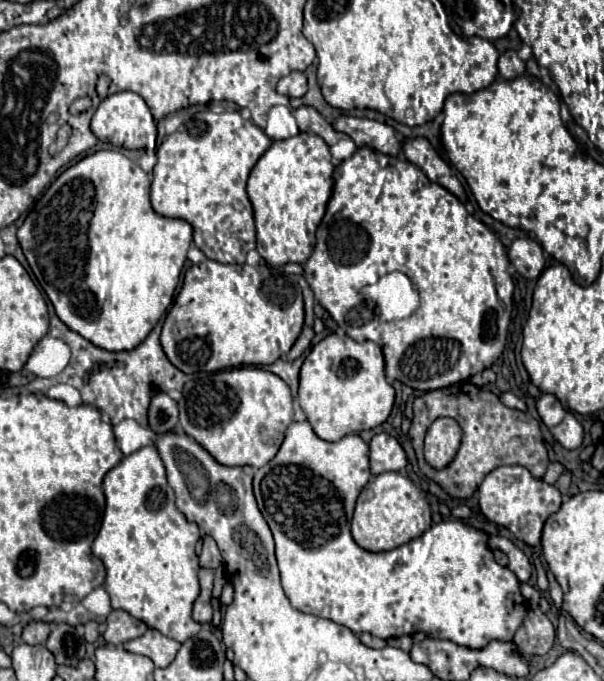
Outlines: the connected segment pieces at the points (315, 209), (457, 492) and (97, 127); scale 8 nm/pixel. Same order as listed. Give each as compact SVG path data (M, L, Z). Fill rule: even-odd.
M300 132L288 140L272 142L260 156L248 178L248 198L254 206L258 252L272 266L288 262L304 264L316 244L316 228L326 212L334 178L328 144L310 132Z
M460 382L448 388L426 392L414 400L414 418L410 426L410 440L416 450L420 470L434 482L438 482L448 494L458 498L470 498L484 476L504 464L520 464L532 472L534 478L542 478L548 468L548 452L542 442L538 422L522 410L512 410L504 406L496 394L480 390L472 382ZM440 416L450 416L462 426L462 446L454 462L444 470L434 470L426 464L422 454L426 428Z
M116 92L106 96L100 106L96 108L90 124L94 136L102 142L108 142L112 146L128 150L148 149L155 150L157 140L157 126L150 114L150 108L146 106L144 98L134 92Z

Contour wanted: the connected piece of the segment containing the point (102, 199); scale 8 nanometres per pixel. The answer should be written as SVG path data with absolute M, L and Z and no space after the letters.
M100 150L94 152L90 156L84 156L80 162L72 164L68 170L64 170L52 184L50 188L36 200L34 208L30 210L30 214L26 216L24 224L18 228L18 242L24 250L24 256L38 280L38 284L44 288L44 292L48 294L56 316L74 332L78 332L80 336L84 336L86 340L90 340L94 346L110 350L110 352L120 352L120 350L132 350L136 348L146 336L148 332L154 328L154 324L160 320L160 316L168 310L168 306L174 300L174 290L178 286L180 280L180 270L186 262L186 252L192 244L192 226L186 220L178 220L178 218L164 218L160 214L156 214L150 206L150 176L132 160L128 160L124 154L116 152L116 150Z

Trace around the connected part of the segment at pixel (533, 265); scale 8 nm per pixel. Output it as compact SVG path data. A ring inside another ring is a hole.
M516 238L508 248L508 258L516 266L518 274L522 274L528 280L538 278L546 264L542 246L530 238Z

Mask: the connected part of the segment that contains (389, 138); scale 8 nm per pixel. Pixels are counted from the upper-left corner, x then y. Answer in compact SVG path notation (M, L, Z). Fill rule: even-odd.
M340 116L334 122L334 128L338 132L348 134L358 148L368 146L388 156L396 156L402 150L402 140L396 136L396 130L384 122L354 118L354 116Z

